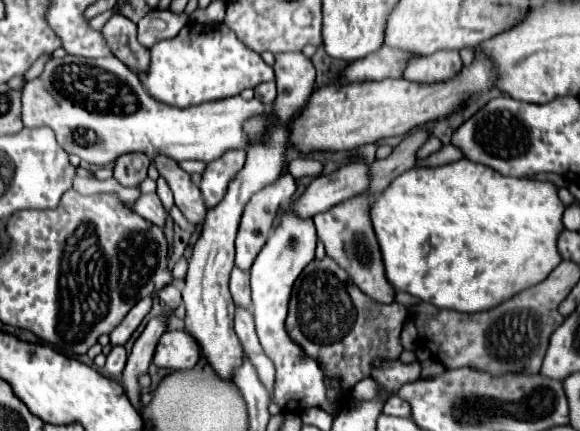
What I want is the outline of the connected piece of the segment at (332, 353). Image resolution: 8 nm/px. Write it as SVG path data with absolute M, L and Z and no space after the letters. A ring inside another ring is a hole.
M326 255L324 259L314 259L304 267L300 277L296 279L292 287L292 297L290 297L290 311L286 319L286 331L294 343L298 343L312 359L316 359L322 367L324 373L324 383L326 383L326 395L330 403L346 405L346 397L352 393L352 387L366 379L372 377L374 363L376 361L394 361L402 353L400 345L400 331L406 321L406 307L400 303L390 303L382 305L372 301L368 295L364 295L348 277L348 273L342 267L336 267L336 263ZM332 379L338 379L340 389L332 387Z

